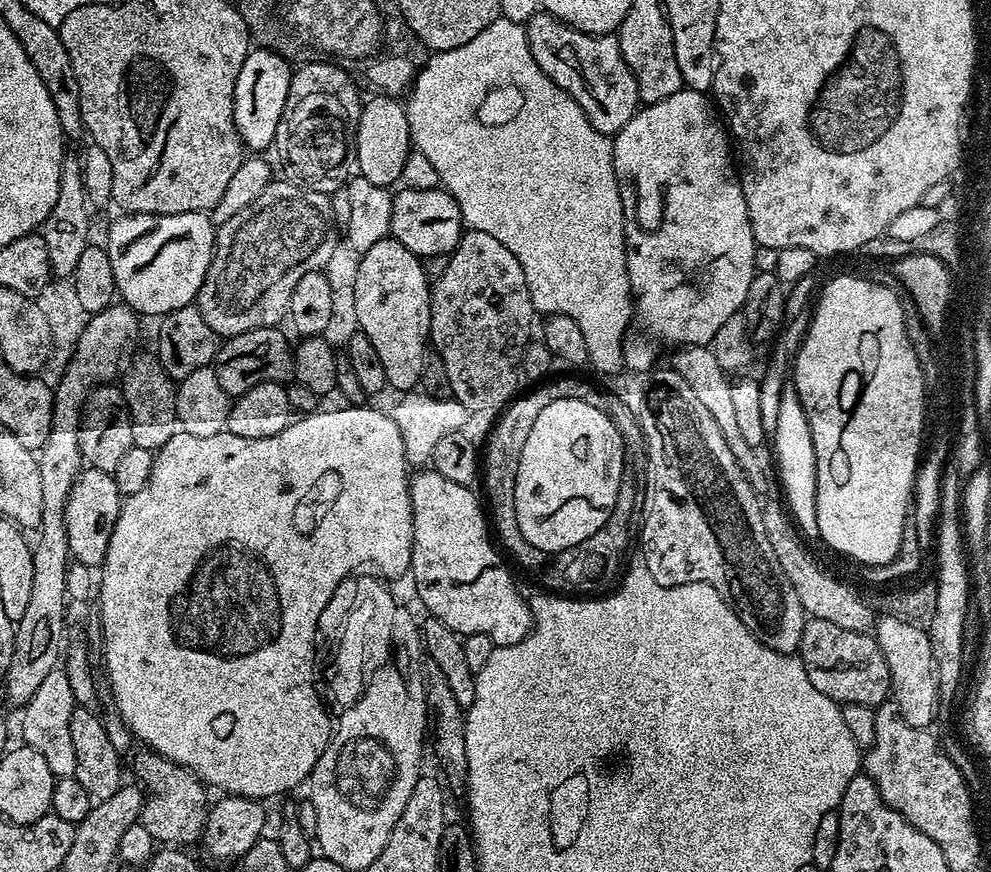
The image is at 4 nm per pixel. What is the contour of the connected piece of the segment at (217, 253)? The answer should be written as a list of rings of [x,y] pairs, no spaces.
[[[283,178],[268,184],[266,190],[262,190],[262,194],[258,194],[258,198],[254,198],[254,202],[250,202],[250,206],[238,210],[238,214],[234,214],[234,218],[230,218],[230,222],[226,222],[216,228],[216,245],[212,251],[212,261],[206,270],[206,278],[202,282],[194,301],[196,309],[202,314],[202,318],[206,318],[206,326],[210,326],[210,330],[214,330],[217,337],[220,338],[246,334],[255,328],[277,327],[281,323],[279,320],[288,316],[290,294],[294,294],[294,286],[298,286],[298,281],[301,280],[302,274],[324,270],[329,267],[327,264],[331,262],[332,255],[336,252],[336,231],[338,231],[338,225],[334,218],[332,197],[329,193],[306,190],[302,186],[293,184],[291,180]]]

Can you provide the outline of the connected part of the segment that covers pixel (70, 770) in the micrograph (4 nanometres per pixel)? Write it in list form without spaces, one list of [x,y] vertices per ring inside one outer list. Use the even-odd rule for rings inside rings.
[[[54,670],[46,674],[42,686],[34,690],[34,698],[22,708],[24,717],[20,720],[20,732],[24,735],[23,743],[46,758],[46,766],[50,766],[52,775],[57,778],[76,774],[78,761],[74,758],[74,741],[70,739],[70,718],[77,706],[74,690],[70,690],[70,678],[66,678],[63,670]]]

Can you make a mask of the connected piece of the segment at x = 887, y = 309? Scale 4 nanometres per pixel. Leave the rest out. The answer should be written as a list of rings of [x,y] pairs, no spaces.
[[[856,274],[840,276],[832,280],[824,288],[824,297],[820,305],[811,313],[811,324],[807,336],[794,357],[794,385],[798,398],[805,408],[809,419],[810,433],[813,434],[814,454],[817,455],[817,522],[820,540],[828,543],[836,552],[856,560],[861,564],[882,564],[894,554],[898,554],[899,543],[902,542],[903,526],[910,518],[910,505],[914,500],[917,469],[921,467],[922,454],[916,449],[916,440],[920,440],[920,359],[912,348],[910,338],[906,334],[906,322],[902,314],[902,306],[898,298],[886,286],[880,286],[872,281],[866,281]]]

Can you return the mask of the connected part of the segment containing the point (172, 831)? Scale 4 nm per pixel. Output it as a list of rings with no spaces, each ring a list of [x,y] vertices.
[[[140,750],[133,762],[132,768],[136,771],[136,776],[141,780],[143,791],[147,793],[143,797],[140,806],[140,819],[138,823],[146,826],[146,830],[150,830],[153,841],[159,842],[164,846],[188,846],[184,844],[192,844],[201,839],[204,835],[204,820],[208,816],[210,807],[210,799],[204,791],[205,785],[195,776],[189,768],[178,766],[174,762],[170,762],[164,756],[159,756],[157,752],[151,750]]]

